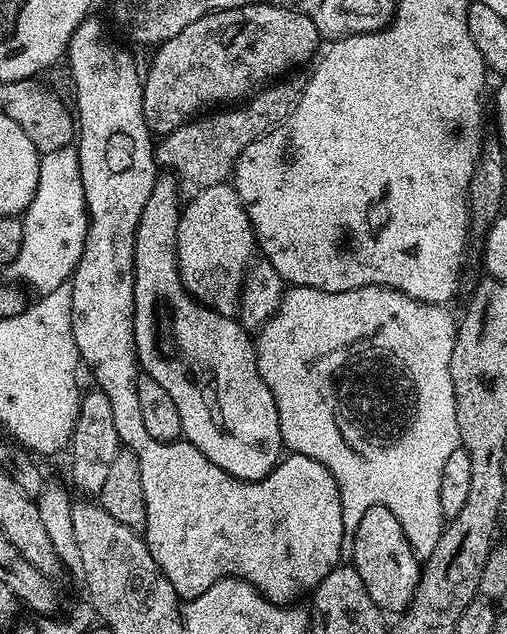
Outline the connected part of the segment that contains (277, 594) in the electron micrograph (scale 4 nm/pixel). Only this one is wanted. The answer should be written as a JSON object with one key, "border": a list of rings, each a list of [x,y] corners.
{"border":[[[90,16],[75,28],[75,32],[69,41],[67,51],[67,63],[69,62],[69,74],[73,77],[73,86],[77,89],[77,110],[75,109],[75,149],[77,159],[79,160],[79,176],[83,180],[83,196],[85,197],[85,207],[89,213],[89,227],[87,228],[87,240],[83,248],[83,256],[79,260],[77,269],[74,270],[71,279],[73,291],[71,292],[71,324],[73,325],[73,335],[77,352],[82,363],[85,362],[93,369],[93,378],[96,389],[103,391],[107,400],[111,400],[111,412],[115,419],[115,432],[119,432],[119,440],[122,447],[133,451],[136,454],[141,465],[141,475],[143,476],[143,500],[147,500],[147,520],[143,537],[155,564],[167,576],[171,588],[175,588],[178,599],[188,600],[195,596],[203,596],[211,584],[215,584],[224,578],[242,578],[249,582],[257,591],[259,591],[268,602],[275,603],[276,606],[289,606],[297,604],[301,597],[308,595],[316,586],[319,586],[324,578],[329,576],[335,567],[342,561],[341,545],[346,545],[347,535],[345,525],[343,524],[343,508],[341,507],[341,497],[339,488],[335,484],[335,476],[319,460],[311,456],[303,456],[292,452],[286,453],[277,466],[270,472],[266,478],[260,478],[257,482],[245,482],[241,478],[231,476],[223,472],[199,448],[195,448],[191,443],[184,440],[175,442],[156,442],[151,436],[147,436],[147,428],[143,428],[143,420],[139,416],[139,396],[137,395],[137,375],[139,373],[139,363],[137,361],[137,349],[133,339],[133,257],[135,256],[135,232],[139,228],[139,216],[143,216],[143,207],[147,205],[147,200],[151,196],[151,188],[155,188],[159,177],[159,167],[157,165],[157,156],[155,153],[155,138],[145,123],[143,116],[143,81],[142,71],[137,71],[137,62],[105,31],[105,26],[101,22],[96,22],[96,17]]]}

